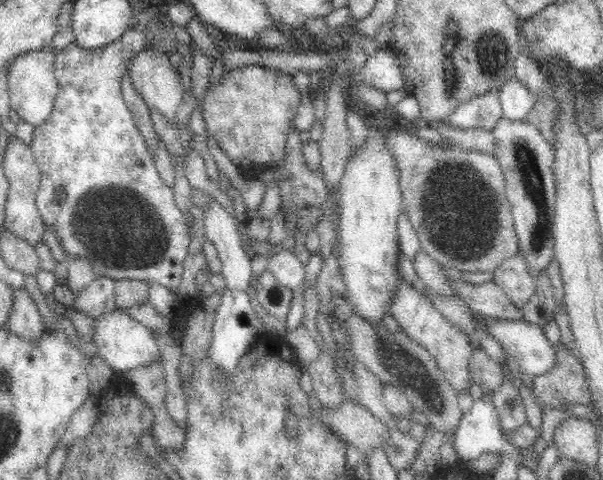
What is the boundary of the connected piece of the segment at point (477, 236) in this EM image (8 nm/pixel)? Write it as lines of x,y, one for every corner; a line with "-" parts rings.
413,131
406,133
389,132
387,134
387,147
393,151
397,157
397,165
401,171
402,208
407,211
410,223
417,233
421,251
429,254
441,267
455,269
461,272
494,272
503,262
514,258
518,254
518,238
514,231
514,218
510,202
506,197
504,185
503,169
498,160
494,160
490,154
485,154
473,149
464,149
463,146
453,144
450,148
445,148
444,144
433,144
431,141
422,139

